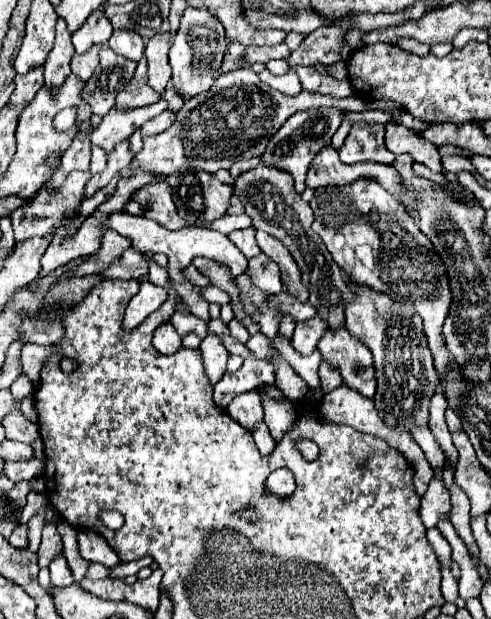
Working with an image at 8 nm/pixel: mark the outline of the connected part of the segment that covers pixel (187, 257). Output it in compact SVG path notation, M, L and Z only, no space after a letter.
M119 211L119 213L111 213L105 221L105 227L107 229L115 229L119 235L127 237L131 241L131 247L133 249L141 249L145 253L165 253L169 257L169 281L173 283L173 289L179 293L179 299L181 303L189 309L191 315L199 317L201 321L209 323L209 305L207 301L203 299L201 295L201 289L197 285L193 285L185 275L183 271L191 265L193 257L209 257L209 259L217 259L225 265L231 267L231 273L237 277L237 275L243 275L247 273L247 257L241 255L241 251L229 241L229 237L217 233L217 231L211 231L211 229L201 229L201 227L187 227L187 229L181 229L181 231L169 231L161 225L157 225L155 221L151 219L145 219L145 217L135 217L135 215L129 215L125 211Z

